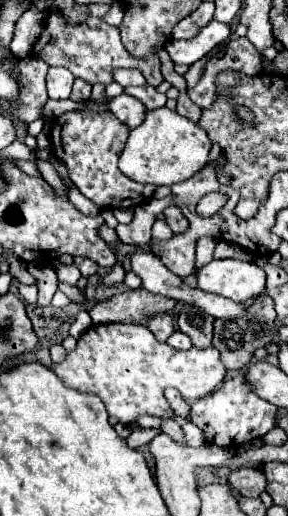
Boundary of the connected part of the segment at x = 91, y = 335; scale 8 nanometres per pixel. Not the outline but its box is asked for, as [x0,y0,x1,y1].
[54,324,226,424]

